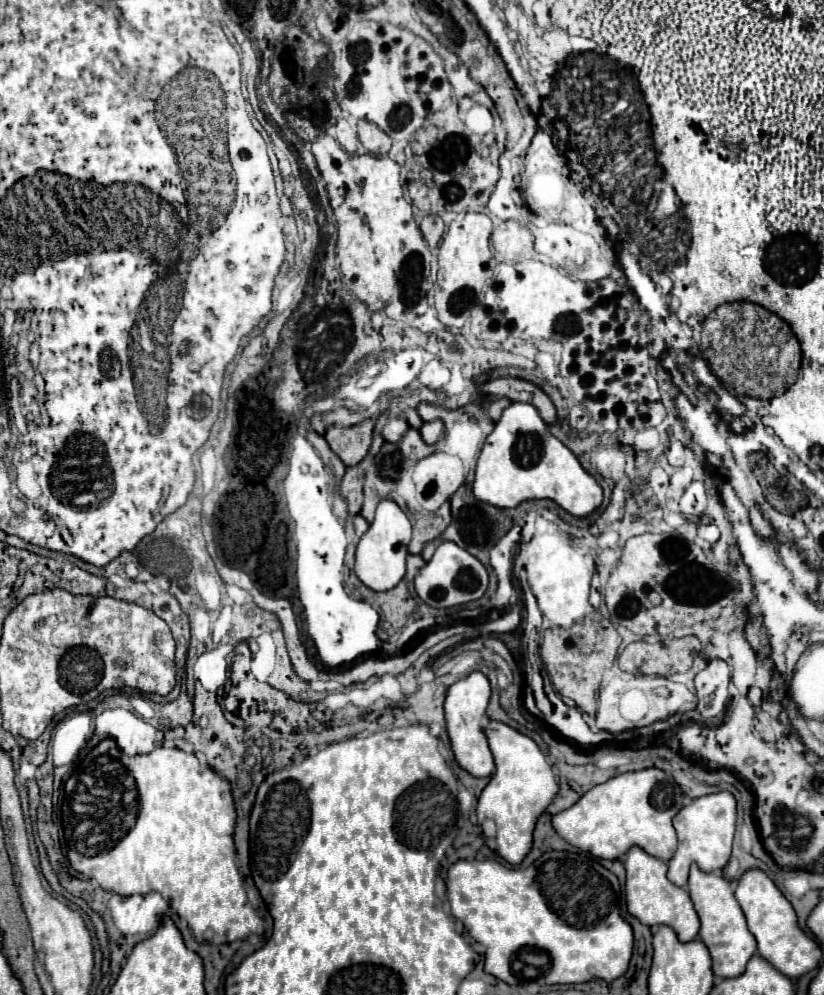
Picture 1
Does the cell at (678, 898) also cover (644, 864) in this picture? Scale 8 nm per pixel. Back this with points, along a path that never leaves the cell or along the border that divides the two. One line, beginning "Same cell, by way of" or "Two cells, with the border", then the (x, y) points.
Same cell, by way of (659, 877)

